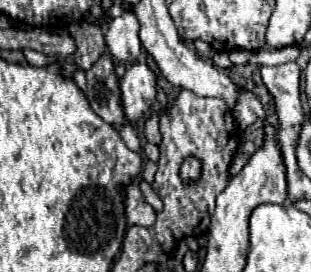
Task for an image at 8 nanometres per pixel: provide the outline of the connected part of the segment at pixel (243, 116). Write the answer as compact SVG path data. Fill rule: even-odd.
M242 91L240 93L240 99L238 99L238 105L234 109L234 119L238 123L238 127L244 131L248 125L252 125L256 119L262 119L266 117L266 111L264 107L260 105L258 97L254 97L250 91Z

